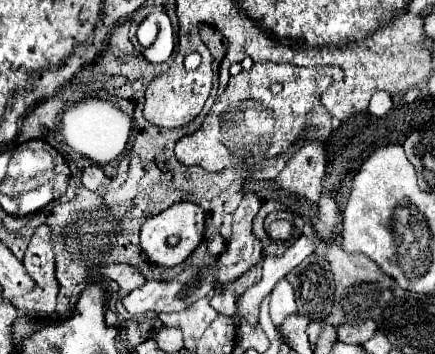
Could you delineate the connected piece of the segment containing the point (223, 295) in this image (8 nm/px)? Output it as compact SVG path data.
M256 264L256 266L252 266L250 270L246 270L240 278L218 286L218 288L214 290L212 300L210 300L210 306L212 306L216 312L220 312L220 314L234 316L234 314L236 314L236 298L238 298L248 286L252 286L254 282L258 282L260 272L262 272L262 268L260 268L260 264Z

